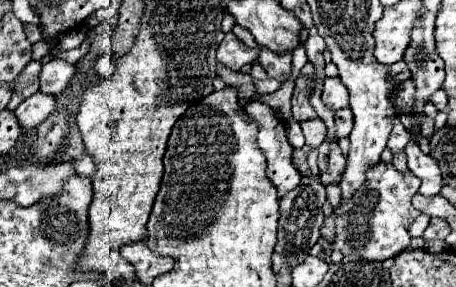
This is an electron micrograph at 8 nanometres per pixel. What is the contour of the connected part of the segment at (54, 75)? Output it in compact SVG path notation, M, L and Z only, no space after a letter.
M53 58L47 64L43 64L39 80L41 80L41 92L57 96L61 90L67 88L71 76L75 74L75 66L65 62L63 58Z

